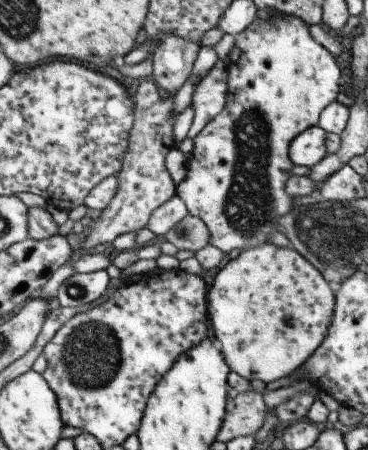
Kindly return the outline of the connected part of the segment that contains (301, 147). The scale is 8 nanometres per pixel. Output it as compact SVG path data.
M315 125L296 135L288 147L288 156L293 165L313 167L326 156L324 139L326 131Z

